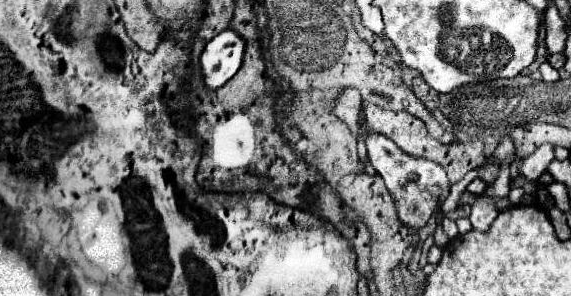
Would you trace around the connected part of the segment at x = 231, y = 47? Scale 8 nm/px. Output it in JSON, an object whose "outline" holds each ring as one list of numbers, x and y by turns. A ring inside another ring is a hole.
{"outline":[[224,30,214,36,200,54,202,80,208,90,222,88,240,68,244,40,234,30]]}

